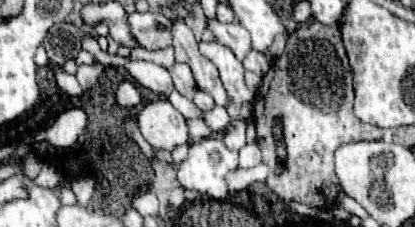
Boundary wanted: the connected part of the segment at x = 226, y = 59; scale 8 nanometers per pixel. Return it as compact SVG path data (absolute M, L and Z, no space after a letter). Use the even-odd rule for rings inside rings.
M200 42L200 52L206 56L220 72L220 80L230 96L228 112L232 118L240 118L240 106L244 102L254 100L254 92L250 92L244 84L244 68L242 62L234 56L230 48L220 42Z

